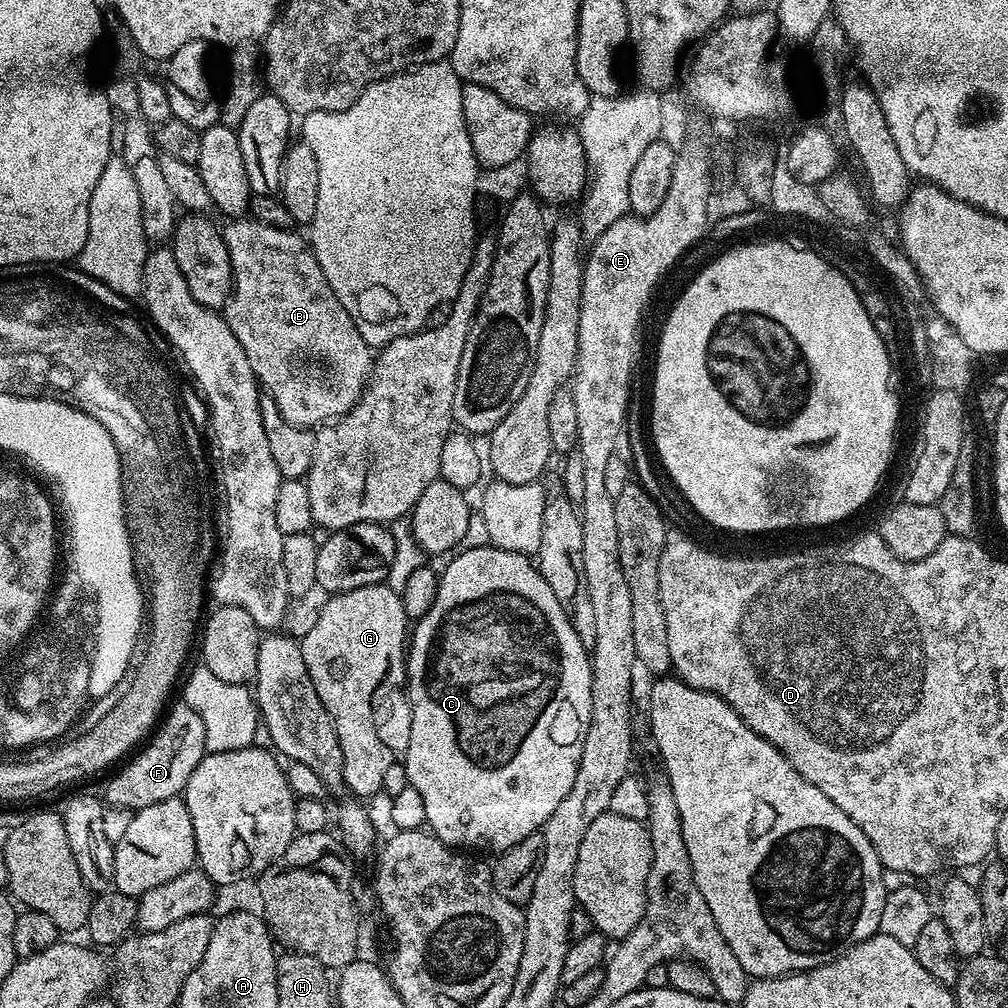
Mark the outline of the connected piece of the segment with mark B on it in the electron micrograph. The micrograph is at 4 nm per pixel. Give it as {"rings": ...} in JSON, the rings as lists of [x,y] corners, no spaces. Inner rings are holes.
{"rings":[[[232,218],[225,224],[228,225],[223,225],[222,231],[225,235],[224,241],[228,247],[228,253],[230,254],[232,292],[228,295],[228,301],[223,306],[222,315],[225,322],[230,326],[230,330],[234,330],[234,338],[238,338],[238,346],[242,346],[242,350],[246,350],[246,358],[250,362],[250,370],[254,370],[259,387],[267,395],[274,398],[282,418],[286,418],[286,422],[290,422],[299,428],[316,430],[346,415],[351,410],[352,405],[360,398],[362,385],[365,383],[366,377],[374,364],[374,352],[368,343],[364,341],[362,334],[358,334],[358,326],[354,326],[350,314],[346,314],[346,310],[342,306],[342,302],[338,302],[334,290],[330,290],[330,282],[326,282],[326,274],[322,274],[322,266],[318,266],[316,256],[306,243],[305,237],[303,240],[296,233],[296,230],[266,226],[251,218]]]}

